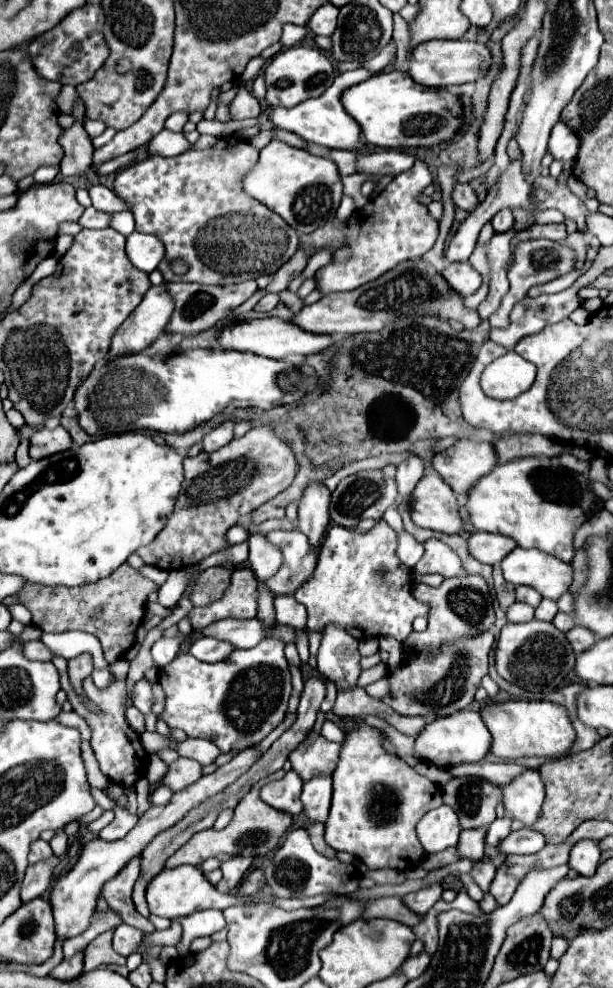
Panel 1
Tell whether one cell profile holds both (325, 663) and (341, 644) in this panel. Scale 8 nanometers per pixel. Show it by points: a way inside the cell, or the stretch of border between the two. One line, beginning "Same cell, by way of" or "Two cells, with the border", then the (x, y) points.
Same cell, by way of (326, 649)

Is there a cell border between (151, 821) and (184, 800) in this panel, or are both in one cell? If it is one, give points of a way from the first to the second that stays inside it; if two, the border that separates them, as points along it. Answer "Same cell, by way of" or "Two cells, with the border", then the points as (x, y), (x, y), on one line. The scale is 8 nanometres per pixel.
Same cell, by way of (168, 812)

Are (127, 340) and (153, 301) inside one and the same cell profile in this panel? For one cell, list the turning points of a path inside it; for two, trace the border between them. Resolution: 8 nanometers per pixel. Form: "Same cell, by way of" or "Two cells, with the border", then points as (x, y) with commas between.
Same cell, by way of (139, 322)

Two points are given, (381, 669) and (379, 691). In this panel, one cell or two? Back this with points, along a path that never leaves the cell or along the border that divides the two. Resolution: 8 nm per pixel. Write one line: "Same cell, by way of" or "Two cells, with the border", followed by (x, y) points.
Two cells, with the border (364, 688), (367, 685), (374, 683), (375, 681), (379, 681), (379, 679), (389, 677)

